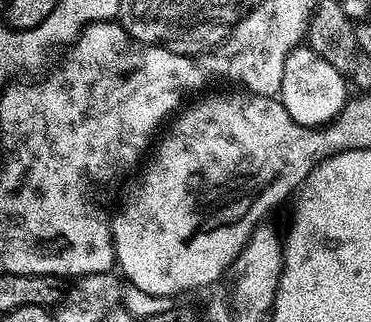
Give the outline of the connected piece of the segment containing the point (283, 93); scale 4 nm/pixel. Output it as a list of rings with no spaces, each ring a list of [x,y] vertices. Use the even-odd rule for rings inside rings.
[[[298,45],[283,65],[279,101],[296,123],[304,127],[324,127],[345,108],[345,79],[342,72],[327,65],[327,61],[323,61],[323,57],[316,55],[308,45]]]

